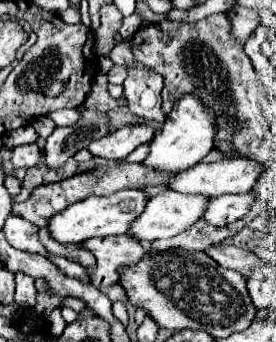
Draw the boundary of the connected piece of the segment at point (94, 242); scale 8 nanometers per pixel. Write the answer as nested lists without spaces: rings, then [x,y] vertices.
[[[116,235],[106,239],[88,239],[82,243],[96,257],[96,267],[86,267],[88,279],[94,287],[104,289],[118,281],[118,267],[126,263],[138,263],[146,253],[142,243],[134,243],[130,235]]]

